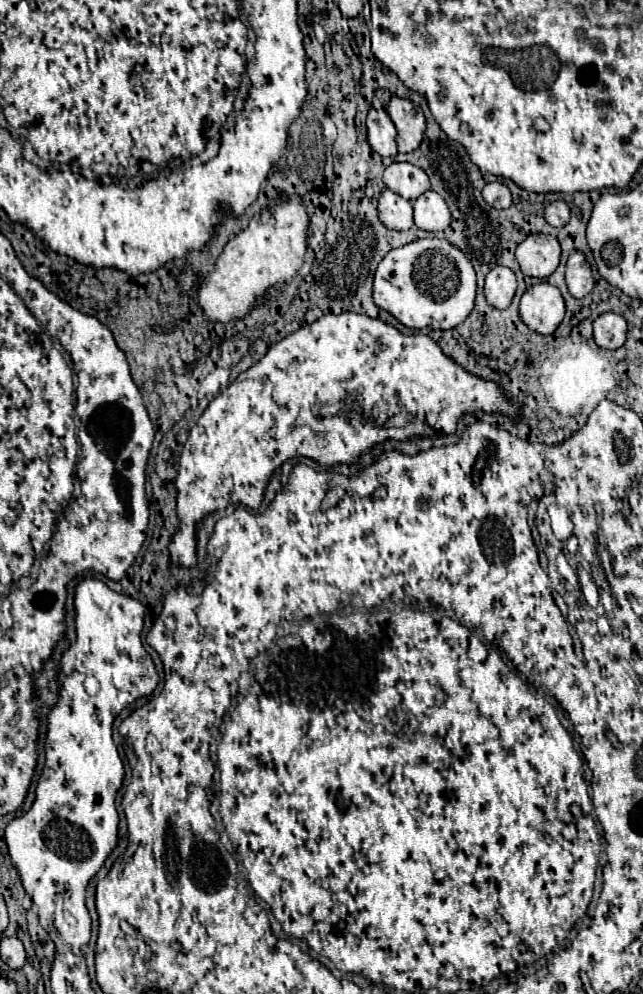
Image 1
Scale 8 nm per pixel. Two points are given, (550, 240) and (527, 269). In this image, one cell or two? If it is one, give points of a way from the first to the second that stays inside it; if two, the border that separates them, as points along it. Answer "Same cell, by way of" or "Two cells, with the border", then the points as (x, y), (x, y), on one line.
Same cell, by way of (528, 256)

